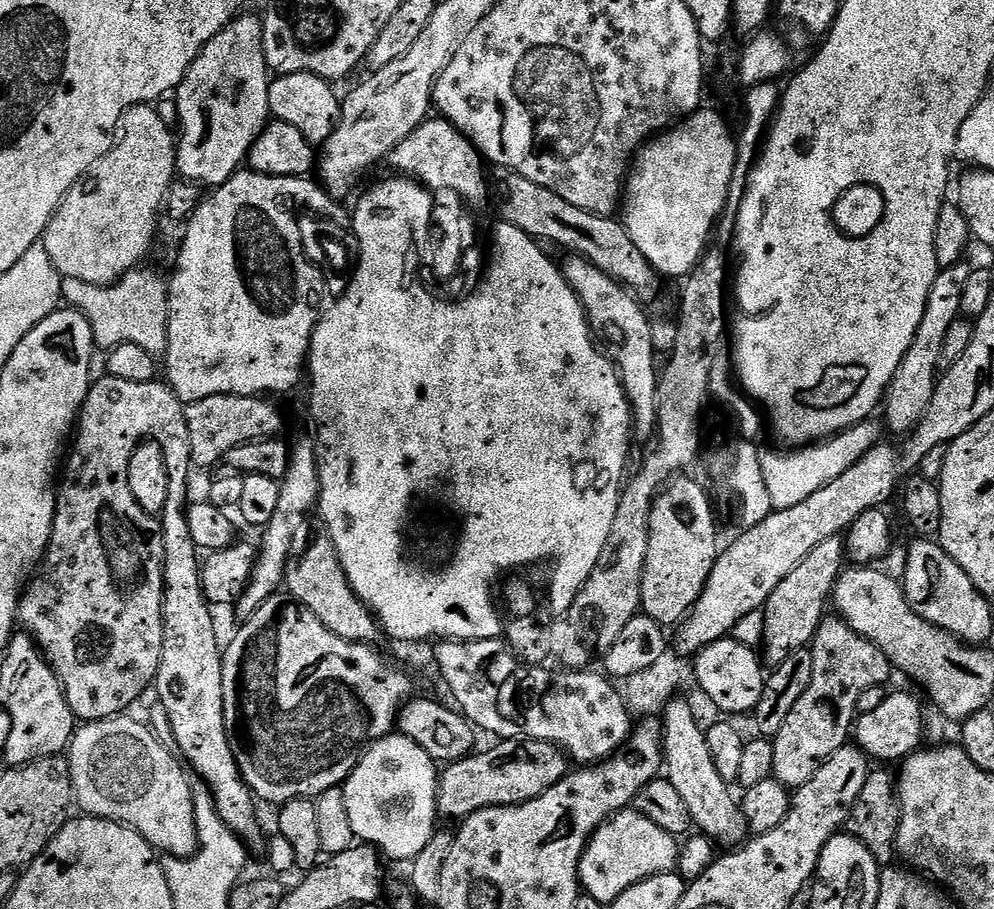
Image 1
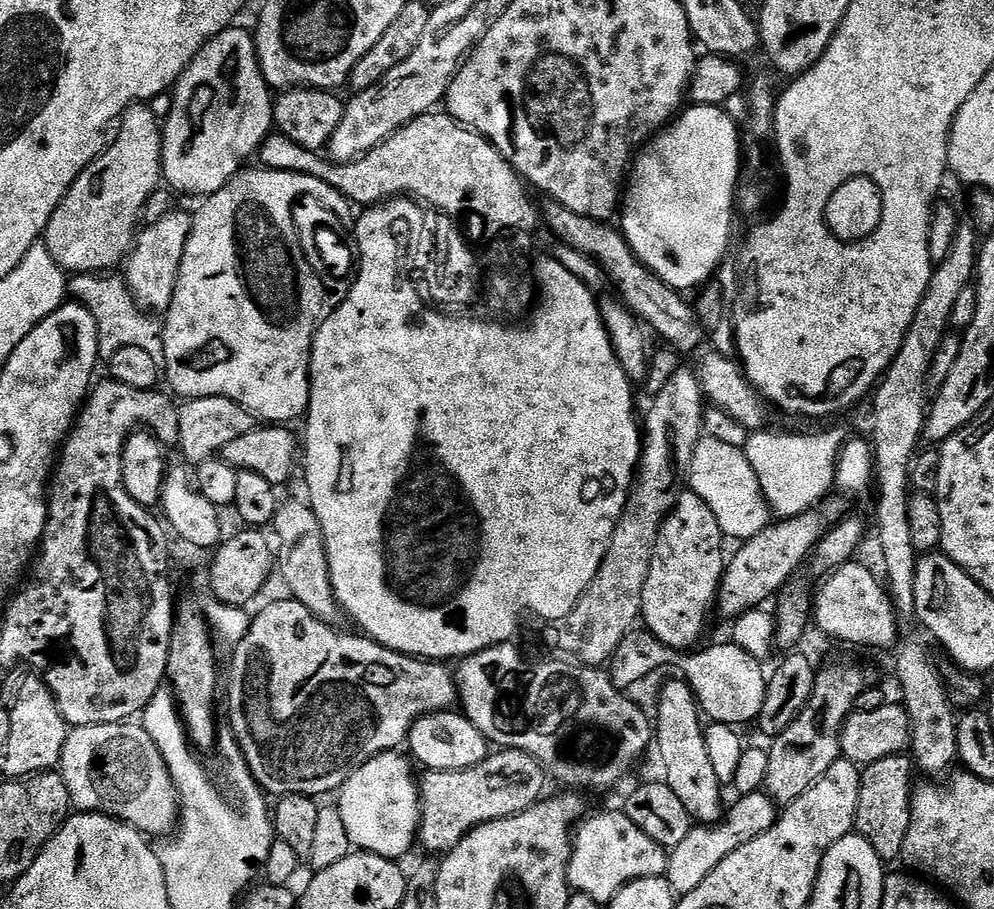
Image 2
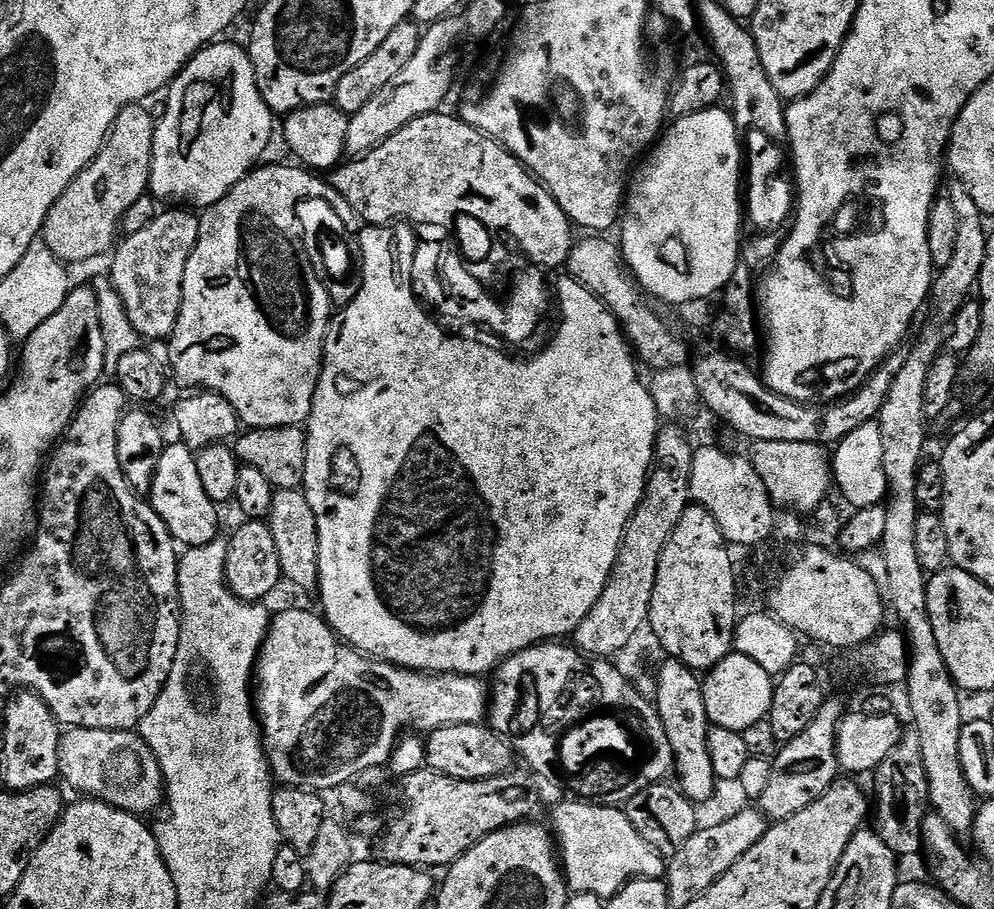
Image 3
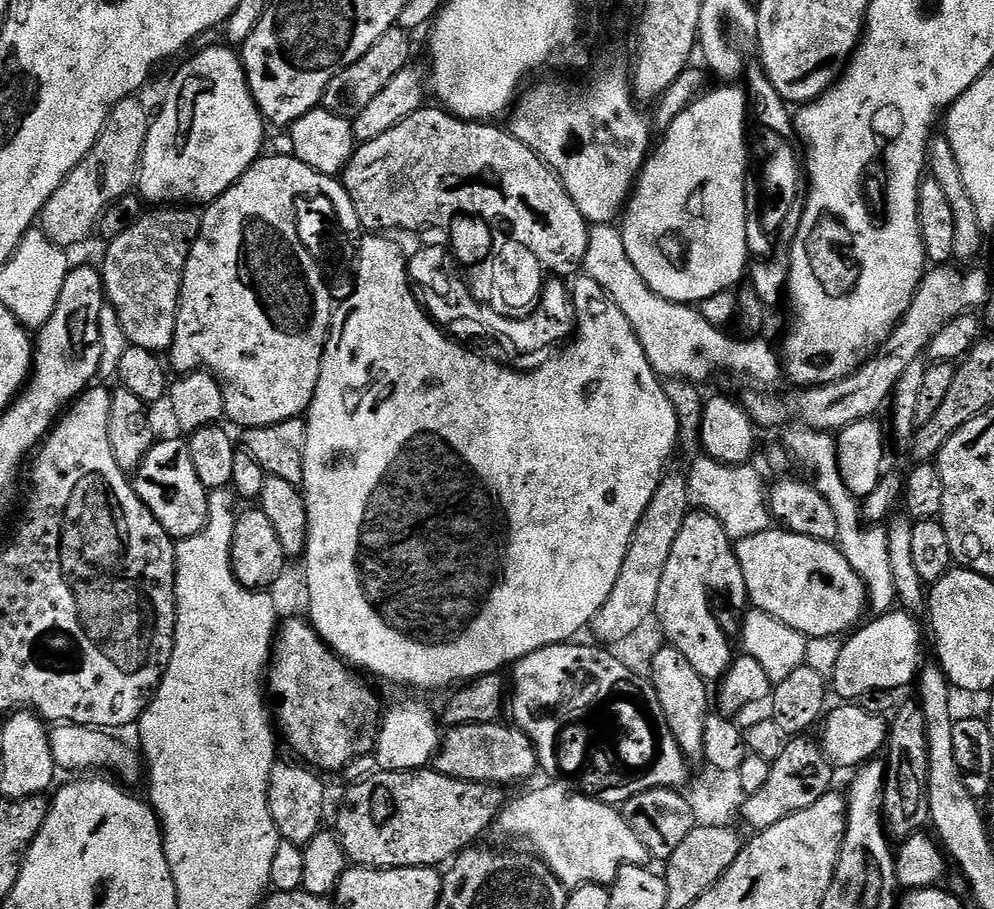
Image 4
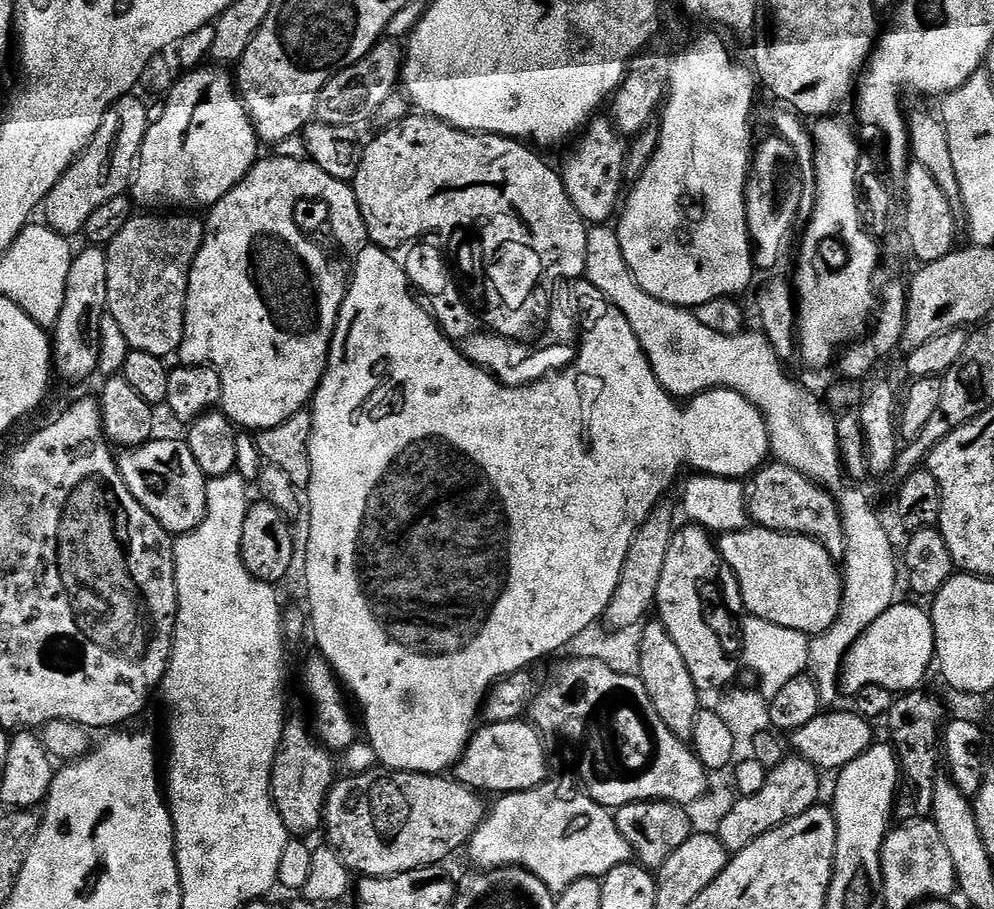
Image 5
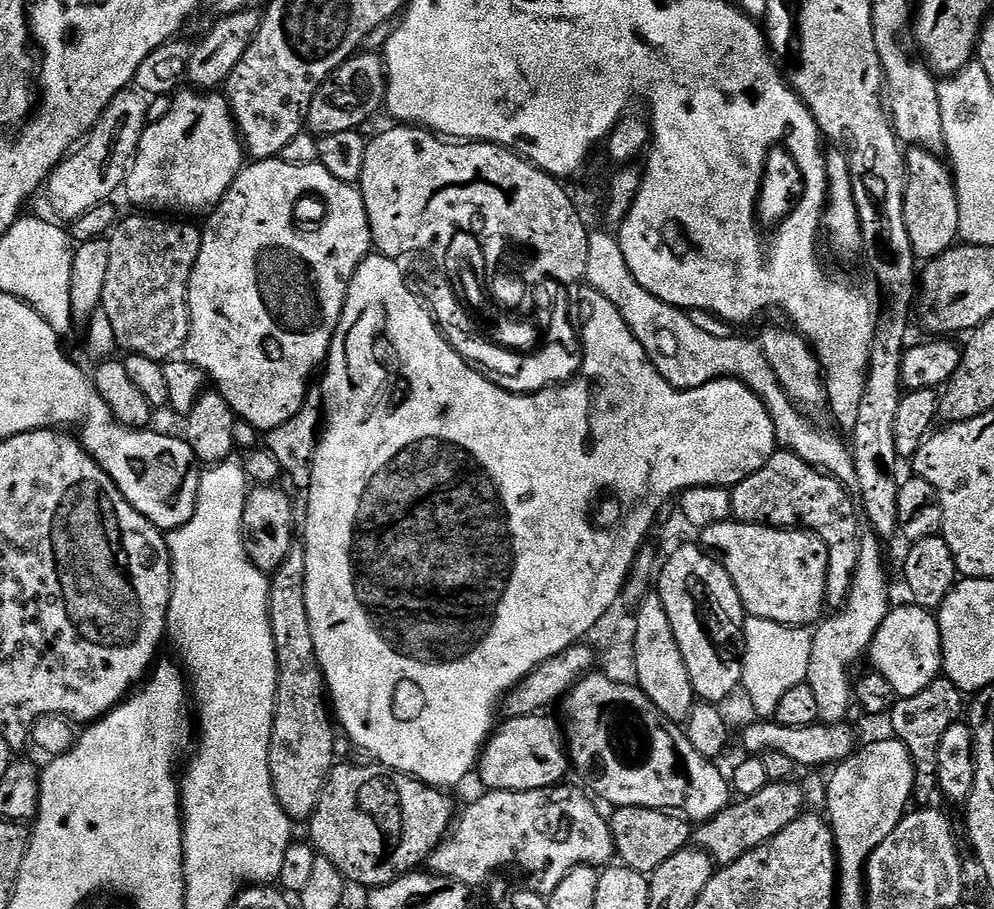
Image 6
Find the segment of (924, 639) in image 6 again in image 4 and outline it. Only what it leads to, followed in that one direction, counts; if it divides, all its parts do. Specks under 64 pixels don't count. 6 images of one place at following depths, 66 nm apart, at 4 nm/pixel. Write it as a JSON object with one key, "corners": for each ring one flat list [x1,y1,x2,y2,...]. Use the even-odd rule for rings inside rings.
{"corners":[[893,610,877,615,874,621,861,625,842,643,838,661,828,678,833,692,844,702,854,702,880,690,894,690,912,683,922,663,922,632,911,613]]}

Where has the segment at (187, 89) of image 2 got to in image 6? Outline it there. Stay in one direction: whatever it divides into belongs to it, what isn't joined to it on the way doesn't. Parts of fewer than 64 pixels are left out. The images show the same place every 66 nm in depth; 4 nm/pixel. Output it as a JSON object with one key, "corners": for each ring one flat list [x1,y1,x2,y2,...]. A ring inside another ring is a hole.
{"corners":[[216,90,191,91,177,91,172,109,161,120,153,119,140,135,140,146,124,183,124,194,140,207,137,209,211,211,244,167,246,152,227,95]]}

